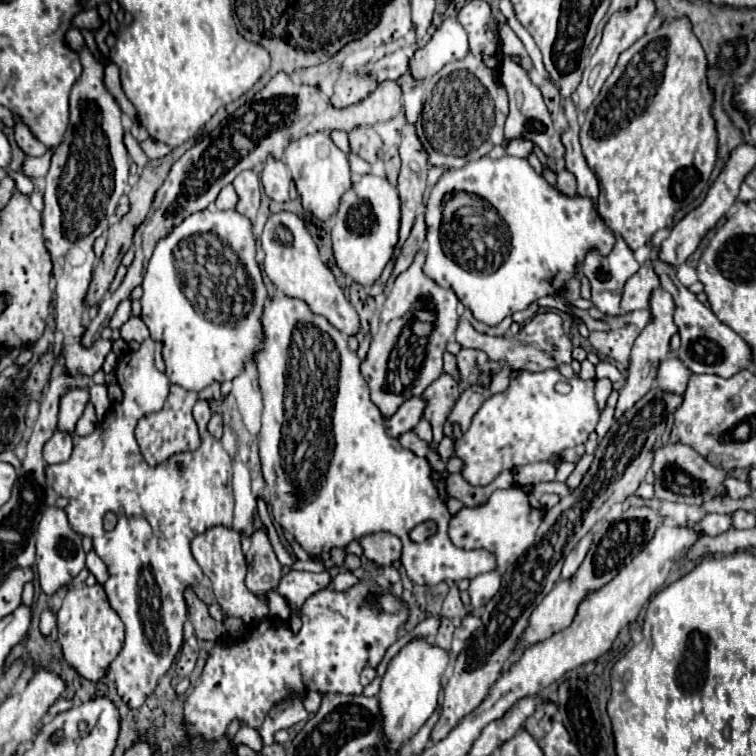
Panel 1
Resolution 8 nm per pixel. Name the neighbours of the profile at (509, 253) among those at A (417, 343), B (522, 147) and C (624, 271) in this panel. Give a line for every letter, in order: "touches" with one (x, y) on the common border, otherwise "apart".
A: touches (435, 281)
B: touches (514, 155)
C: touches (598, 253)

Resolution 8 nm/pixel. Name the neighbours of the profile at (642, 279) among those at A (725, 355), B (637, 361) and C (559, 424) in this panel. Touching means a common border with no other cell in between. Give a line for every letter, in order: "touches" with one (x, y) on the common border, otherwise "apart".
A: touches (655, 273)
B: touches (650, 295)
C: apart

